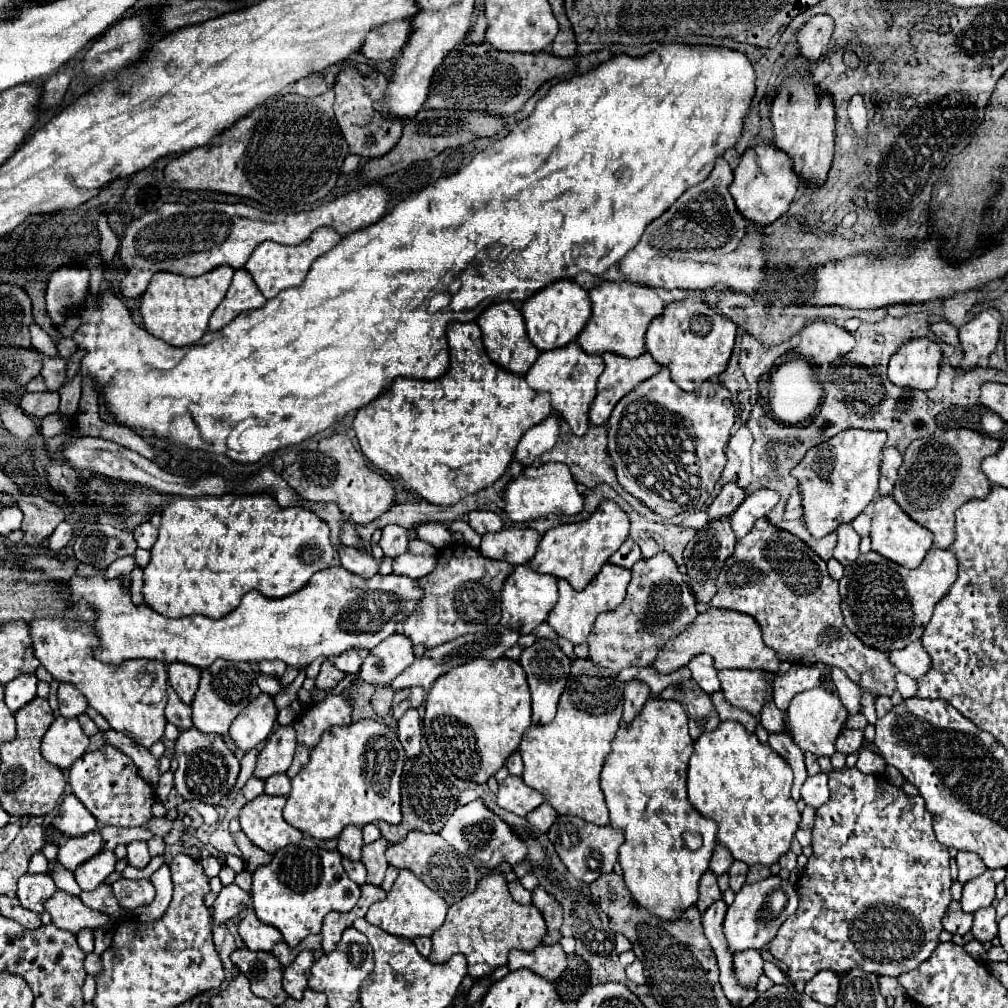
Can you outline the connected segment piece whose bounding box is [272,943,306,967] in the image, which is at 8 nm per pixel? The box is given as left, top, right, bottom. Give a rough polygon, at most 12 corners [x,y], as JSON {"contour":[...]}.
{"contour":[[278,943],[272,955],[286,967],[298,951],[306,949],[304,943],[290,949],[286,943]]}

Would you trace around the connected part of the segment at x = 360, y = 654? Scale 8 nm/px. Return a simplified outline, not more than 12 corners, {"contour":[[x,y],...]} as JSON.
{"contour":[[350,649],[334,659],[344,673],[358,673],[370,649]]}

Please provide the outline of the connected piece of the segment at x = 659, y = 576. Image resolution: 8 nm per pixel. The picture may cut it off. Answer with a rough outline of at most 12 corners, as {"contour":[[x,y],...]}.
{"contour":[[670,555],[632,567],[626,599],[598,615],[590,659],[650,667],[696,619]]}

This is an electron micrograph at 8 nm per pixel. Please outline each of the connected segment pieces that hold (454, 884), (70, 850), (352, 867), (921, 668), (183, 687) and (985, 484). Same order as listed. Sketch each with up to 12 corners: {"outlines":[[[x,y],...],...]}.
{"outlines":[[[436,833],[386,849],[448,905],[472,893],[476,867]],[[98,831],[68,839],[58,849],[58,863],[74,871],[104,849]],[[342,859],[348,877],[358,885],[366,883],[366,867],[360,861]],[[920,641],[890,659],[900,673],[912,679],[924,677],[930,669],[930,655]],[[186,663],[168,665],[168,681],[190,705],[200,669]],[[970,429],[906,449],[892,497],[956,539],[956,509],[990,493],[984,457],[1002,443]]]}

